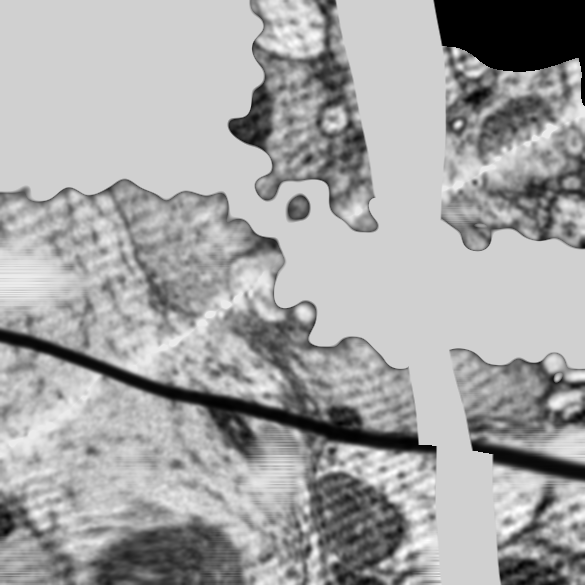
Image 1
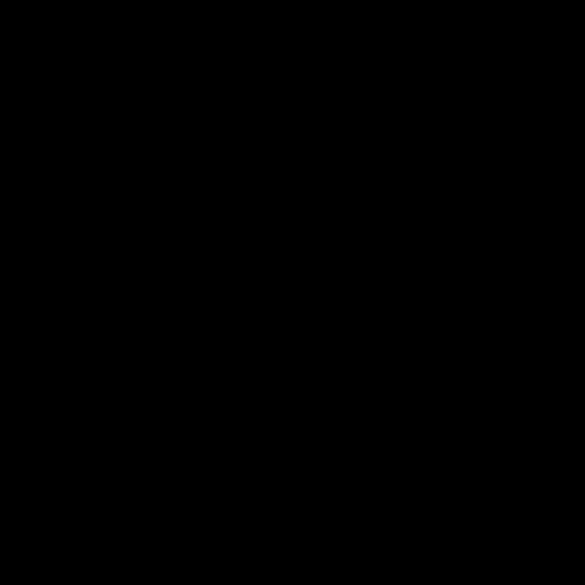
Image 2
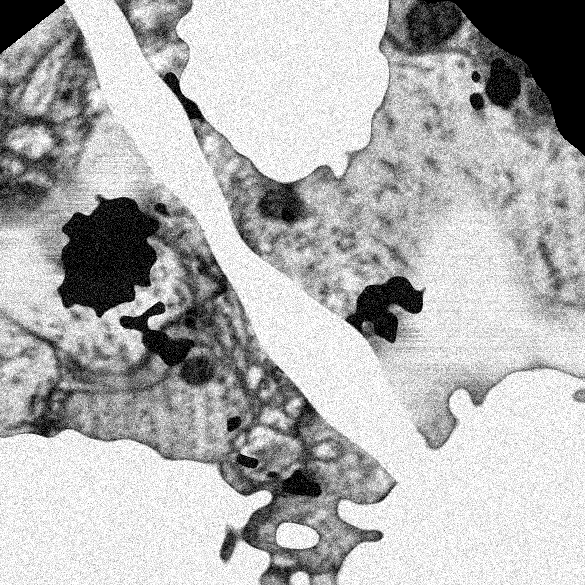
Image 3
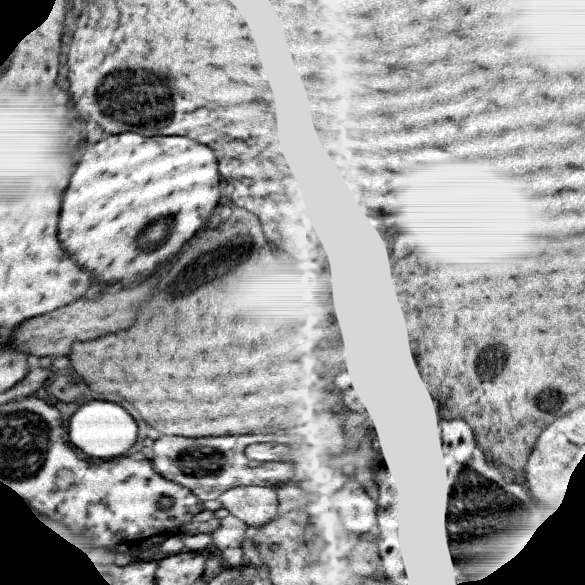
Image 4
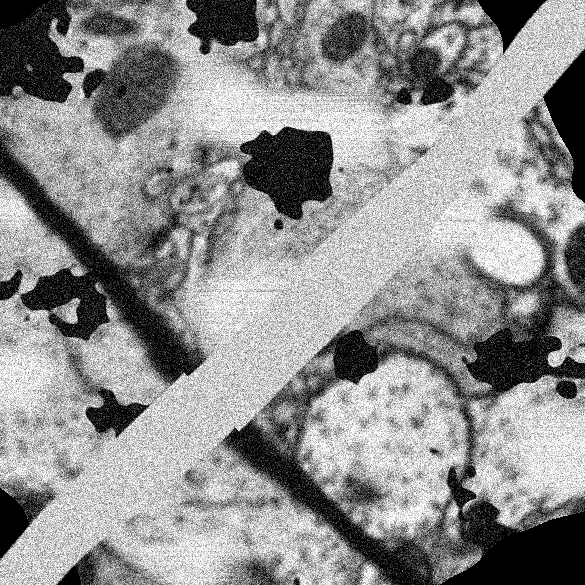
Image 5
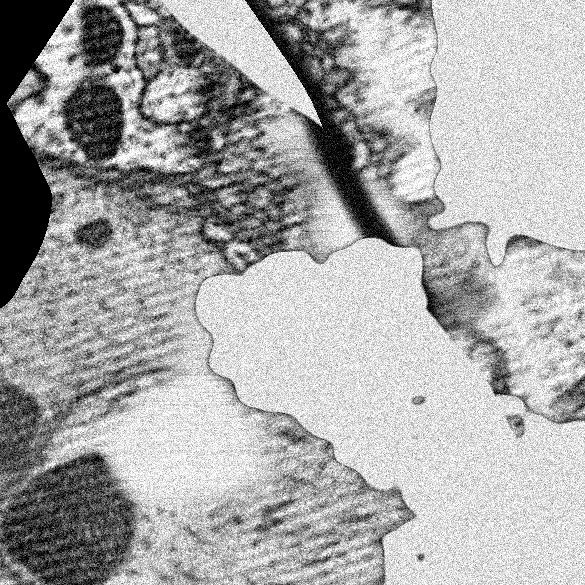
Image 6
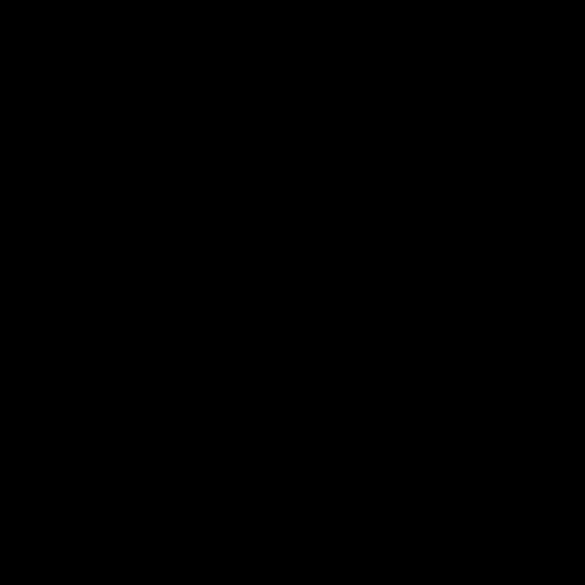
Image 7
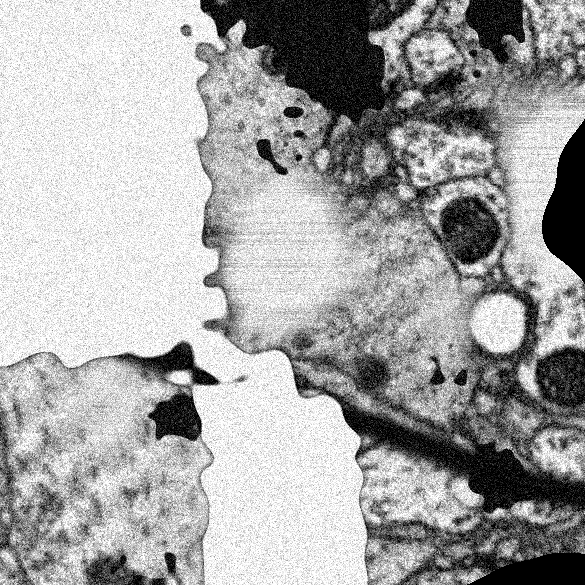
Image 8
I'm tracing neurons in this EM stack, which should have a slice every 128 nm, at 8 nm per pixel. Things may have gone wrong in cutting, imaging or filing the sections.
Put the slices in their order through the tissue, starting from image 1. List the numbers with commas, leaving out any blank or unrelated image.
1, 3, 5, 4, 8, 6

